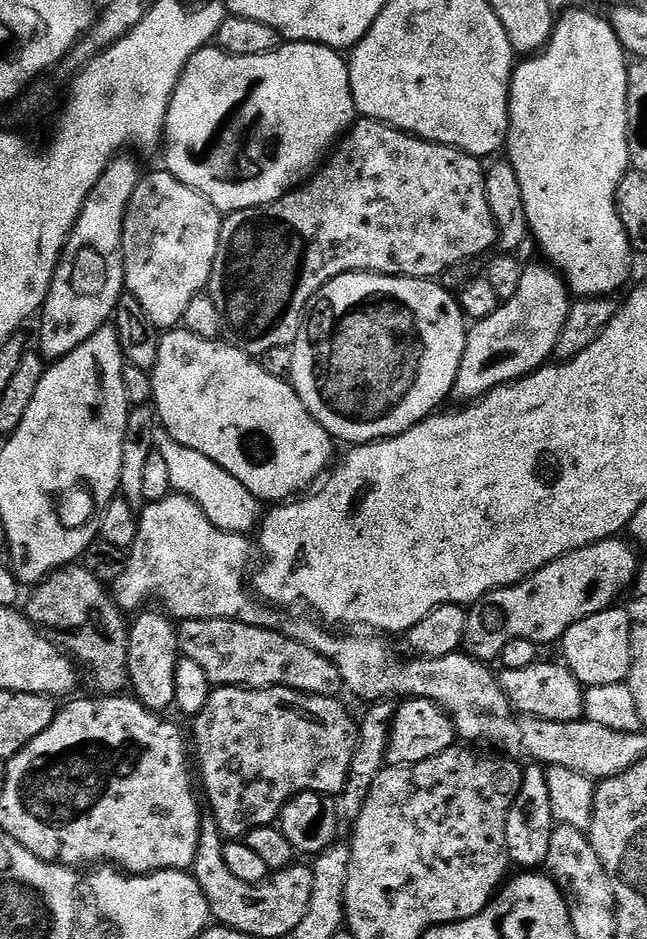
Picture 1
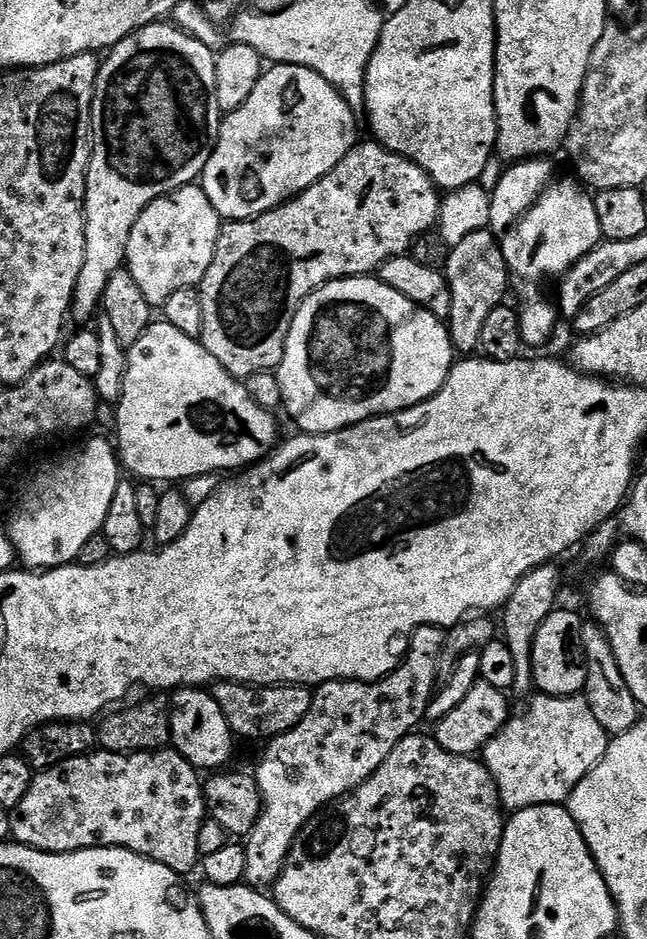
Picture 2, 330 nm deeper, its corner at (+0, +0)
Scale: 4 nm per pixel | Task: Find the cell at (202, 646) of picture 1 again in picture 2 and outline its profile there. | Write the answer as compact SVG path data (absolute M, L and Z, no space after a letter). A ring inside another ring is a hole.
M218 680L210 688L214 702L222 706L226 722L237 737L244 740L267 741L294 730L302 718L306 718L312 705L311 687L303 684L236 684L233 680Z

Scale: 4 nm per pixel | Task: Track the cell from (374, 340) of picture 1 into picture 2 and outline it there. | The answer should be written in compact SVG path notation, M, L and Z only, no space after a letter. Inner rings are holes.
M371 275L331 280L318 291L311 292L294 314L278 369L284 399L282 408L292 415L301 433L330 434L428 400L444 385L453 363L452 335L445 321Z

